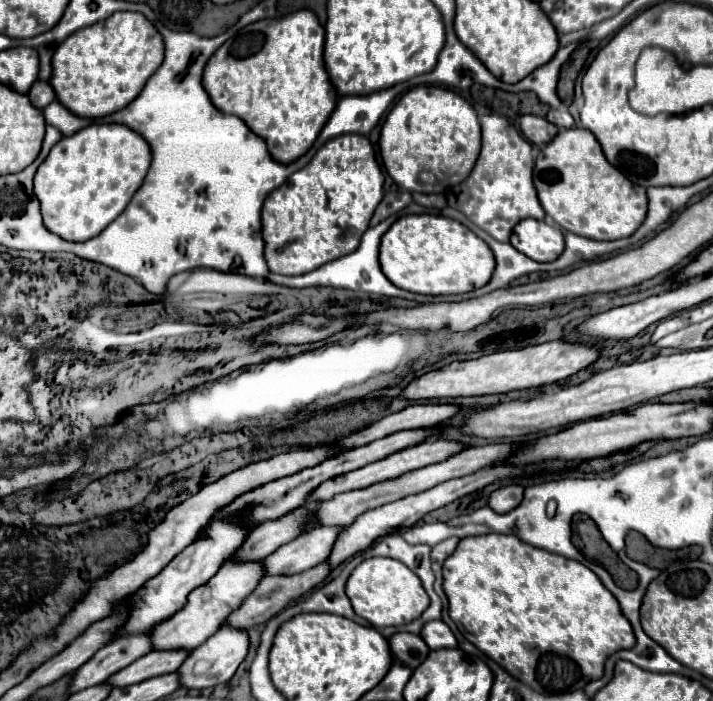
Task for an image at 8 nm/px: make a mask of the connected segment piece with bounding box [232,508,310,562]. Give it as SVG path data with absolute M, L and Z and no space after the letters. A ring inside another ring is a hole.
M298 508L278 520L270 520L254 528L246 542L242 542L242 550L238 550L238 556L234 554L234 562L258 562L270 556L278 546L294 540L296 536L304 534L304 524L310 516L304 508Z

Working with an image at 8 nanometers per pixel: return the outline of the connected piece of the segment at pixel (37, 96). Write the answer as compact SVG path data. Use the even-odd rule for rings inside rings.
M38 80L38 82L34 82L34 86L30 88L28 98L30 98L32 106L36 106L38 110L44 110L44 108L54 100L54 90L52 90L52 86L50 86L48 82Z

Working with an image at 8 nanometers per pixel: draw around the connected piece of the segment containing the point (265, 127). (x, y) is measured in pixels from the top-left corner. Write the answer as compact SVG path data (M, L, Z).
M298 10L282 18L260 20L242 28L212 54L204 68L202 86L220 112L238 116L256 136L266 142L266 148L276 162L288 164L310 150L338 102L338 94L324 70L322 52L324 28L318 24L314 12Z

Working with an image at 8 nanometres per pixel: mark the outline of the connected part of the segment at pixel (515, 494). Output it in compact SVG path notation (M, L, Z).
M508 484L508 486L502 486L498 490L494 490L490 494L490 502L488 506L496 512L510 512L512 508L516 508L522 498L520 498L520 492L524 494L524 486L520 484Z

